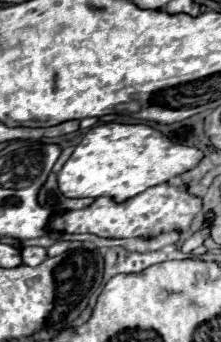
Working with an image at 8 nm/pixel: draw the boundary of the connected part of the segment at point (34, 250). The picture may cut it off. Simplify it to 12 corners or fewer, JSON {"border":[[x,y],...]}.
{"border":[[28,246],[20,250],[26,266],[38,266],[46,260],[46,248]]}

